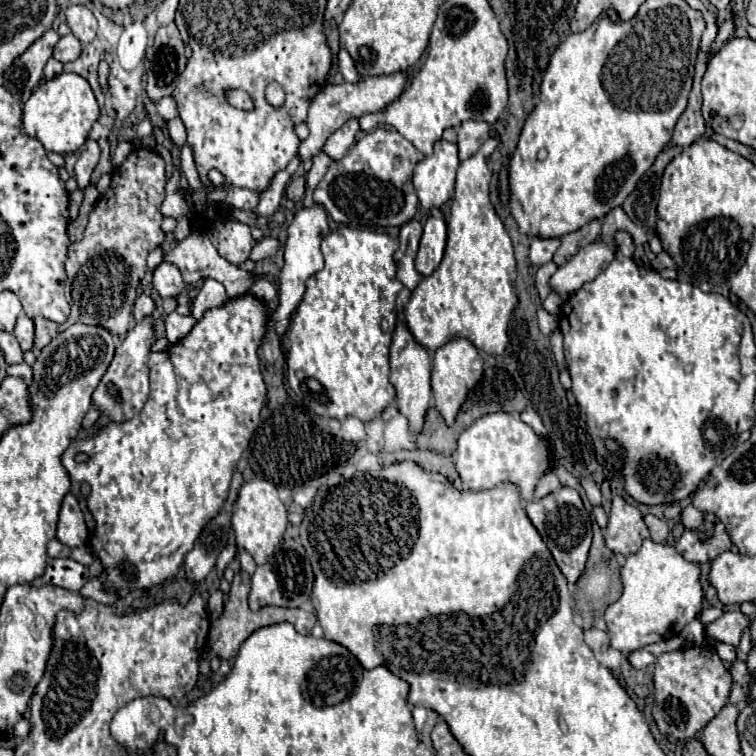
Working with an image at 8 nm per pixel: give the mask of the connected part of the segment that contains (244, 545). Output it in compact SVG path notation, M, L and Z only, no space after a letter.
M252 479L240 487L240 495L232 505L232 529L236 533L236 543L240 549L248 551L256 563L268 561L274 549L280 545L282 535L288 525L286 507L278 497L276 487L264 479Z

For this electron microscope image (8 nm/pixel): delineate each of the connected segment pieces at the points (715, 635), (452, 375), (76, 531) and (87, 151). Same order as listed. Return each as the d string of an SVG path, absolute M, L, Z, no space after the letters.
M726 611L720 619L704 625L704 633L716 641L738 645L742 631L748 627L748 617L744 617L740 611Z
M456 337L448 341L446 345L438 347L434 353L434 363L432 363L432 391L434 391L434 405L442 413L444 421L452 425L460 405L466 399L468 389L472 389L480 377L482 377L482 357L478 349L464 337Z
M68 493L64 497L56 537L68 547L80 547L80 545L88 543L90 531L88 531L88 527L84 523L84 515L80 511L78 499L72 493Z
M88 139L86 145L80 151L80 157L76 161L76 181L80 189L86 189L90 183L90 175L100 159L100 145L94 139Z

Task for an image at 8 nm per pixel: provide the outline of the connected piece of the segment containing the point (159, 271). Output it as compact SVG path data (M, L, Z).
M162 261L154 269L152 285L160 293L160 297L178 297L178 295L186 293L186 285L182 281L180 271L176 269L176 265L172 265L168 261Z

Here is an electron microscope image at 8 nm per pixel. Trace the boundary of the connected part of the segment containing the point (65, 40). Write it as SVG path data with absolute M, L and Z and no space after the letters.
M68 33L68 35L60 37L60 41L58 41L56 47L54 47L54 55L52 55L52 57L54 57L56 61L60 61L60 63L70 63L70 61L78 59L80 51L82 51L80 41L78 41L72 33Z

